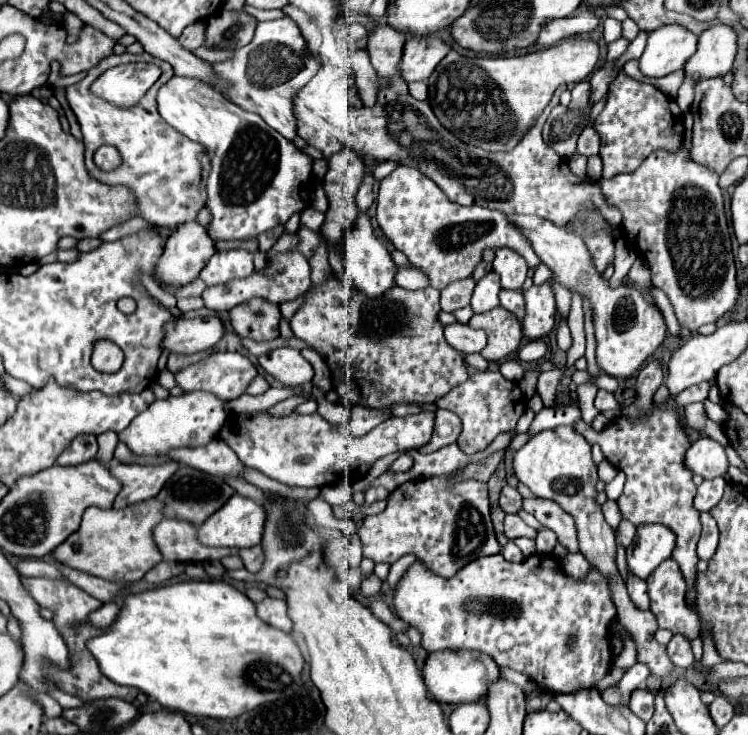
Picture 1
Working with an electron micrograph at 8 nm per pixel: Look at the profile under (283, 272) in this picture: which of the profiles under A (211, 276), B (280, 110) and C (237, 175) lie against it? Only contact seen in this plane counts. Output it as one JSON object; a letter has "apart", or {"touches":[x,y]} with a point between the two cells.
{"A":{"touches":[232,279]},"B":"apart","C":"apart"}

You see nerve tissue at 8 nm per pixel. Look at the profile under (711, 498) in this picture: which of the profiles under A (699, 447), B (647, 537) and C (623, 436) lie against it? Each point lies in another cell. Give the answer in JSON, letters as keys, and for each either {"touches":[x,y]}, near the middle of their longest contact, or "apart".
{"A":{"touches":[715,477]},"B":"apart","C":{"touches":[693,501]}}

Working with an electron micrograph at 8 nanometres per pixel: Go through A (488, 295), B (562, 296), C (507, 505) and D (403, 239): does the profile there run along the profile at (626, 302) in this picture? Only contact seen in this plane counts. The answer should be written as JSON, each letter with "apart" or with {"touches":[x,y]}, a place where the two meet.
{"A":"apart","B":{"touches":[562,286]},"C":"apart","D":{"touches":[525,237]}}

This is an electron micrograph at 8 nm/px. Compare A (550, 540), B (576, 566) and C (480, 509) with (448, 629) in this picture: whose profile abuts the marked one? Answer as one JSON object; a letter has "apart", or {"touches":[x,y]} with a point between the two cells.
{"A":{"touches":[543,553]},"B":{"touches":[573,576]},"C":{"touches":[458,570]}}

